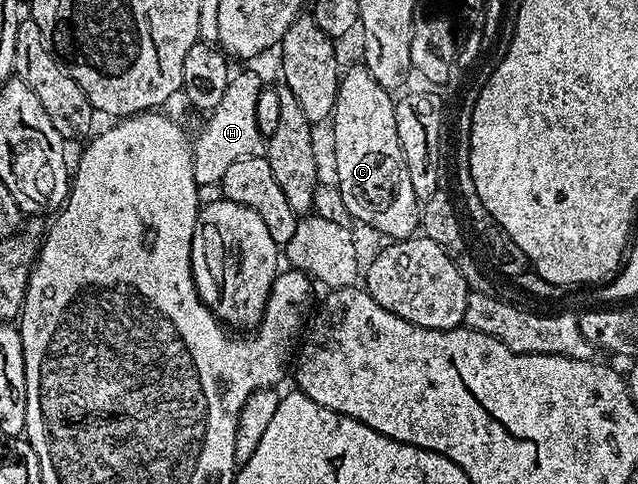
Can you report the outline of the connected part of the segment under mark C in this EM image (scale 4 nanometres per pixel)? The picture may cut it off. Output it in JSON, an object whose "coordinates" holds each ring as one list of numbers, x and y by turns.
{"coordinates":[[358,64,338,79,338,99,334,105,334,174,338,177,336,187,344,200,344,206,355,223,370,225,383,239,409,238,420,226,420,199,412,192,412,180,408,177,408,164,400,148,396,132,395,99,368,72,365,65]]}

